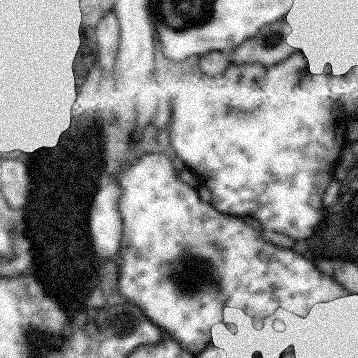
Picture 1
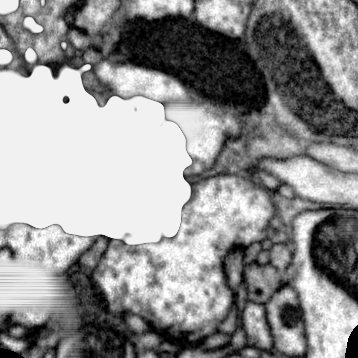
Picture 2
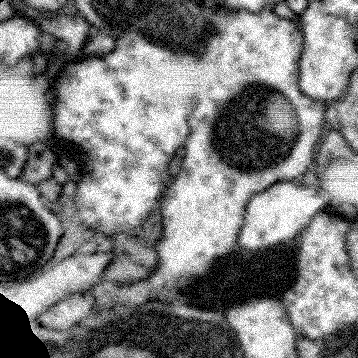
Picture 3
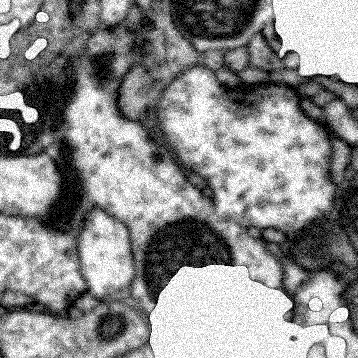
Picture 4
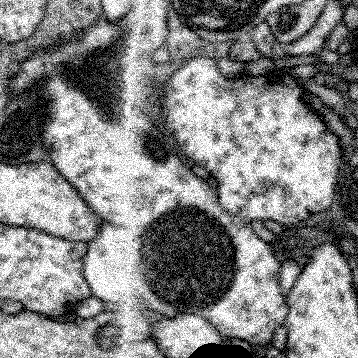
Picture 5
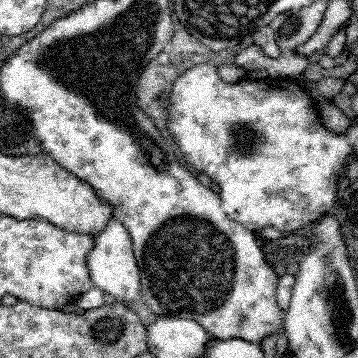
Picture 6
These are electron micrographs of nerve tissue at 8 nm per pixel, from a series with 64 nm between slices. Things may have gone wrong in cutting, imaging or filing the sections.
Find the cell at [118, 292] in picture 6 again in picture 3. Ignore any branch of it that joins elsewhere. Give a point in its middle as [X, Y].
[274, 215]

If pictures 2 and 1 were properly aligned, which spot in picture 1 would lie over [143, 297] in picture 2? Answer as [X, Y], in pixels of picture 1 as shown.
[310, 181]

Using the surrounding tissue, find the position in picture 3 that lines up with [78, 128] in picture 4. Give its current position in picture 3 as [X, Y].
[181, 292]

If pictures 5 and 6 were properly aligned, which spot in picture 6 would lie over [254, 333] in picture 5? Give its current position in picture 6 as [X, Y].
[254, 341]

